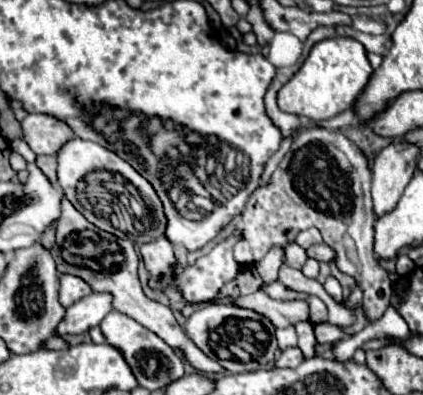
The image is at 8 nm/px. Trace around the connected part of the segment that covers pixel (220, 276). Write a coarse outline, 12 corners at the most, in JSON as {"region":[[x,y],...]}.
{"region":[[216,245],[192,267],[176,267],[176,287],[188,301],[212,299],[240,265],[232,247]]}

